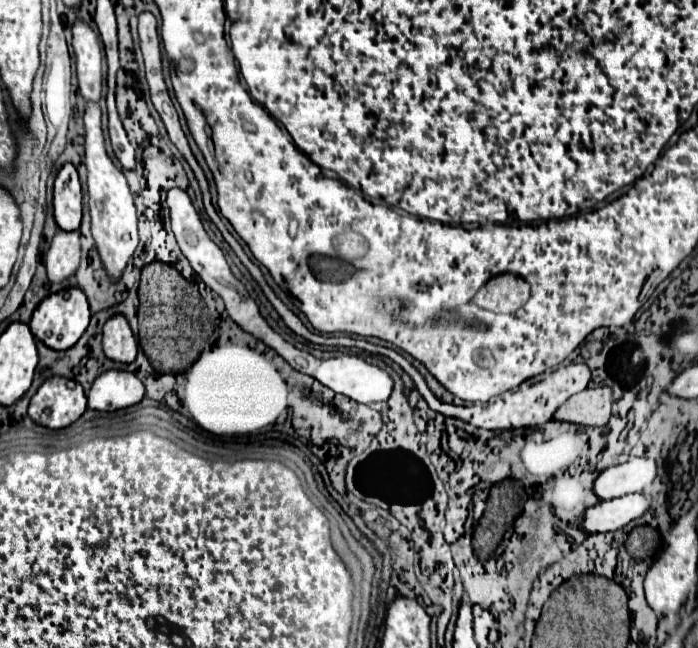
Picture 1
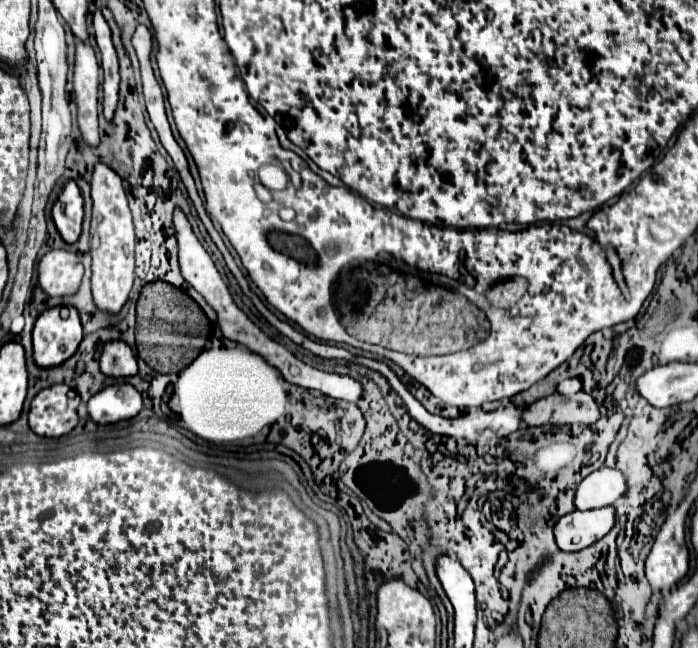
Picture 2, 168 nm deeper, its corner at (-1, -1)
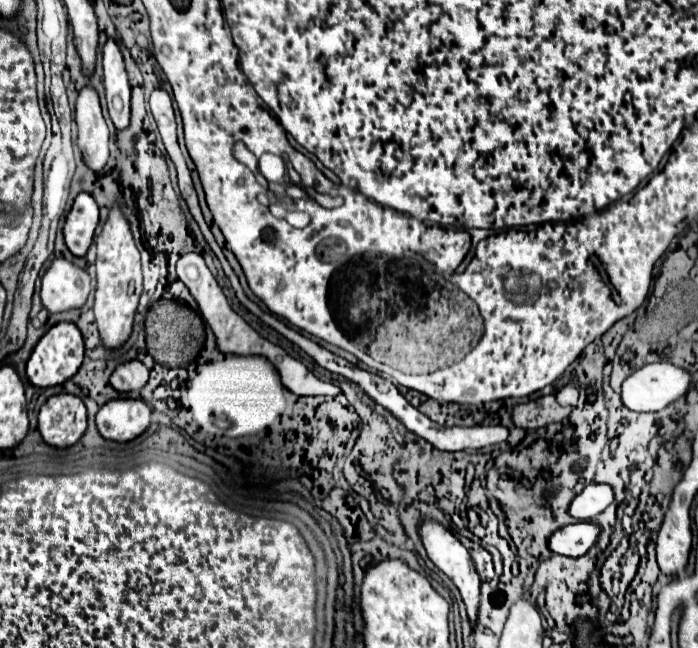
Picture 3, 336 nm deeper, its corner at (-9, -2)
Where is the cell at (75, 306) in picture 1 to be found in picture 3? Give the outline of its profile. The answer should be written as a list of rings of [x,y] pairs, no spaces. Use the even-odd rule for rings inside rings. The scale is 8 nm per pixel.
[[[58,322],[36,344],[36,348],[28,360],[28,366],[26,366],[28,380],[40,388],[62,384],[78,372],[82,358],[84,358],[84,338],[82,338],[80,328],[72,322]]]

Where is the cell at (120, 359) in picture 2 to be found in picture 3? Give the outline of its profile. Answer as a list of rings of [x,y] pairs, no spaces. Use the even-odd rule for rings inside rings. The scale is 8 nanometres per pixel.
[[[128,360],[120,366],[110,376],[110,384],[118,392],[130,392],[130,390],[140,390],[148,382],[148,368],[140,360]]]

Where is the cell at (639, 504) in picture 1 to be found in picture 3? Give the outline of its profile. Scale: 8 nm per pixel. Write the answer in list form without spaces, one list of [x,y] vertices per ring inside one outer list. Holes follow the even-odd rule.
[[[582,520],[576,524],[568,524],[560,530],[556,530],[550,540],[548,546],[554,554],[562,554],[562,556],[584,556],[600,538],[600,524],[590,522],[590,520]]]

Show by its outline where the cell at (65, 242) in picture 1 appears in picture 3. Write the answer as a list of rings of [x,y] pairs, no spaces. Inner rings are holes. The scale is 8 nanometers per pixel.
[[[54,258],[42,276],[42,304],[48,312],[64,312],[84,306],[90,294],[90,276],[86,270],[66,258]]]

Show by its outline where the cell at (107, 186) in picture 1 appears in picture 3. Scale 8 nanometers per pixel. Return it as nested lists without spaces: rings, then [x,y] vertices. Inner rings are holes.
[[[118,202],[112,204],[108,220],[96,239],[97,256],[95,260],[96,276],[96,302],[94,302],[94,316],[100,330],[102,344],[106,348],[118,348],[122,342],[128,340],[132,332],[134,312],[142,294],[142,264],[140,252],[134,244],[134,236],[126,216],[122,214]]]

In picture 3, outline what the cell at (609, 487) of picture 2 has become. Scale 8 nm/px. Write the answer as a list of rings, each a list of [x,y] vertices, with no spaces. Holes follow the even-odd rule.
[[[588,484],[570,504],[570,516],[576,520],[590,520],[602,514],[614,502],[614,488],[610,484]]]

